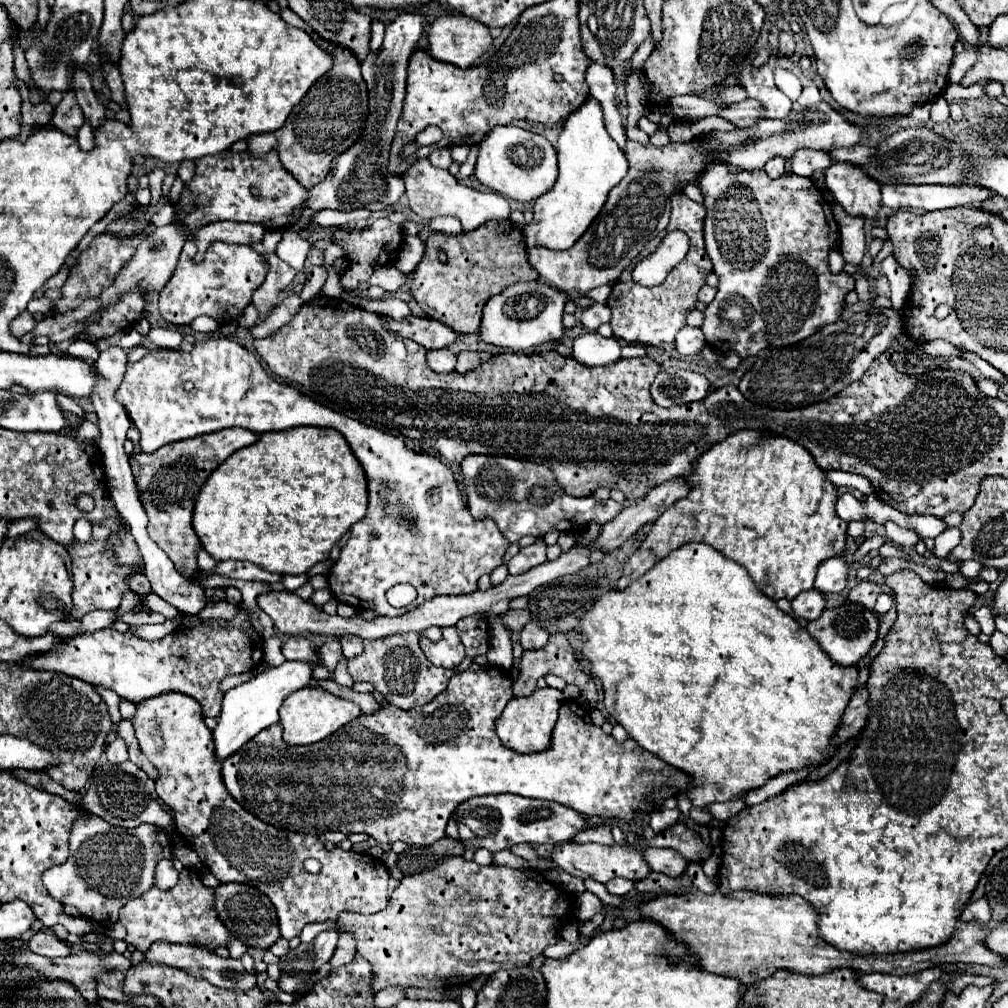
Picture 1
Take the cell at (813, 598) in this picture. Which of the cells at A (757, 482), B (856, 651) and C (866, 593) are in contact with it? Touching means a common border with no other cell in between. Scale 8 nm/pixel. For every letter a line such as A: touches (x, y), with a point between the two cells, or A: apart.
A: touches (802, 591)
B: touches (818, 616)
C: apart

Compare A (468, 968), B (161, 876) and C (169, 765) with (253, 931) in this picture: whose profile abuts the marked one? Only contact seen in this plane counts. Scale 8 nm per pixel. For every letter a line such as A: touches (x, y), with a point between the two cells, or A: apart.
A: apart
B: apart
C: touches (262, 893)

